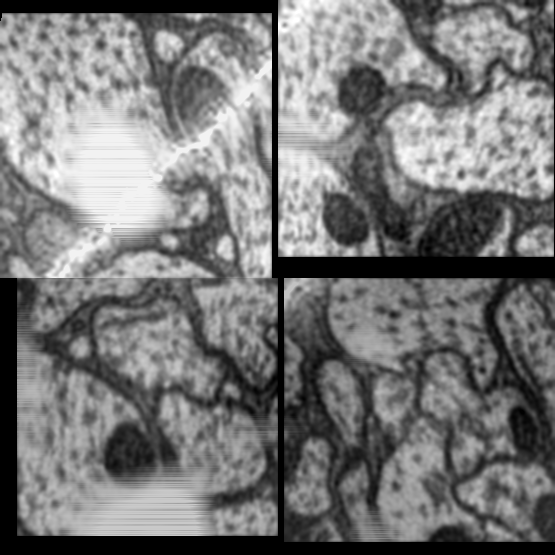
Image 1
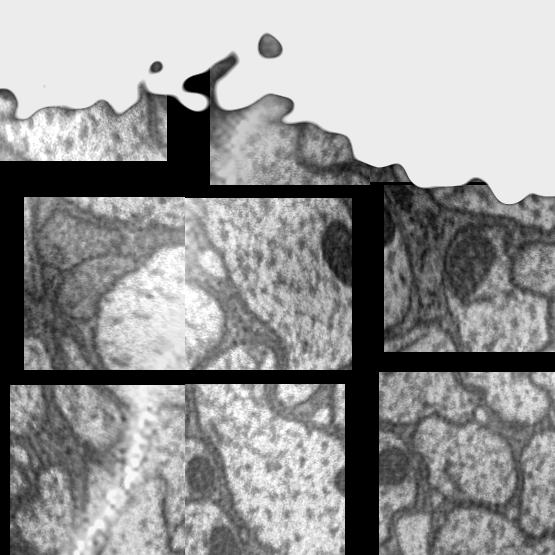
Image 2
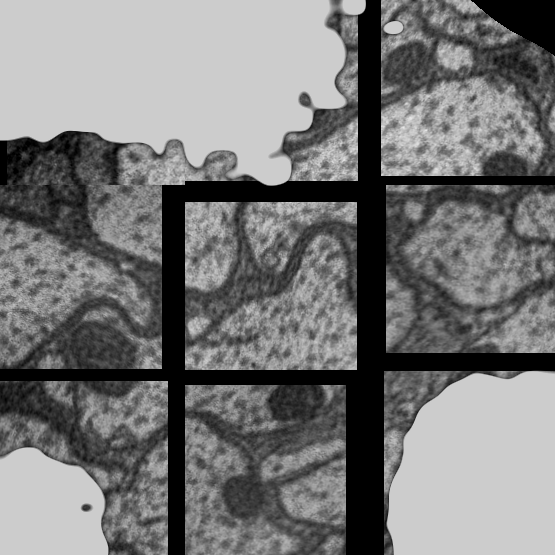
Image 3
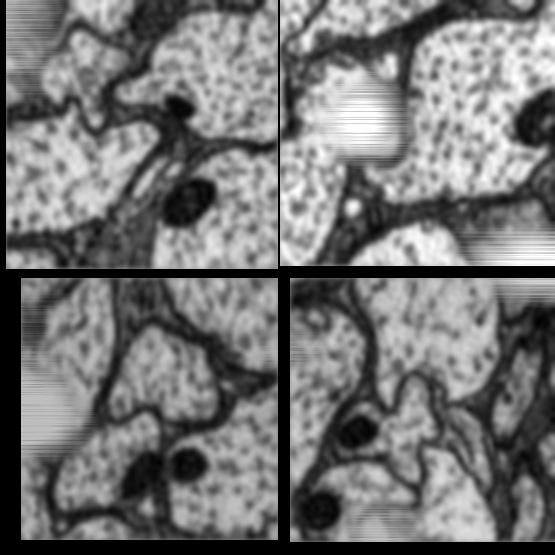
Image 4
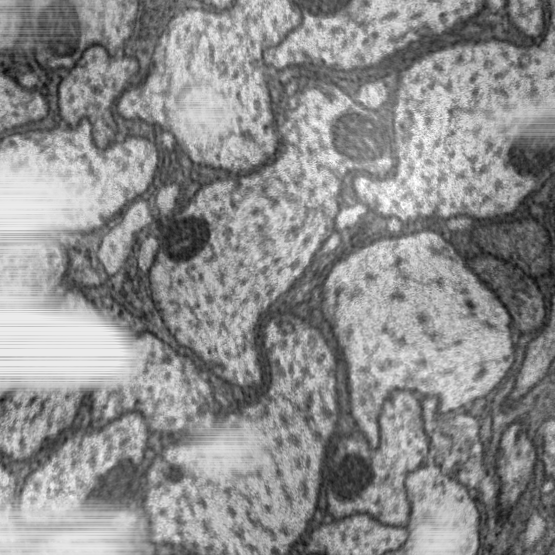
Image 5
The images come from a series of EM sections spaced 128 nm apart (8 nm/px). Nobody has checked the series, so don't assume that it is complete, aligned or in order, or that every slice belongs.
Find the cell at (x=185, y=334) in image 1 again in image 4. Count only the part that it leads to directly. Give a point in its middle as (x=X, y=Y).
(x=160, y=371)

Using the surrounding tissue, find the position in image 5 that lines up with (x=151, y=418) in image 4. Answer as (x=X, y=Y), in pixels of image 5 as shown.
(x=135, y=417)

